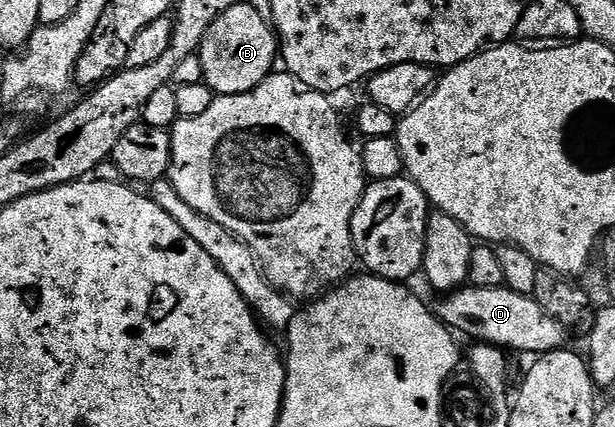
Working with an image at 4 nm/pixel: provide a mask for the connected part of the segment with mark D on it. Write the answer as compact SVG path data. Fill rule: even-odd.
M463 287L447 292L443 296L446 298L439 303L438 309L436 308L436 316L439 317L443 325L451 330L457 331L459 334L461 334L460 332L467 333L468 336L474 337L470 339L478 343L497 345L503 351L515 349L518 353L541 355L543 353L551 353L554 349L563 348L567 344L568 331L560 323L556 323L556 319L552 319L552 315L548 315L548 311L544 311L544 307L540 307L540 303L536 303L533 296L526 294L525 297L524 294L517 293L516 290L510 288Z

